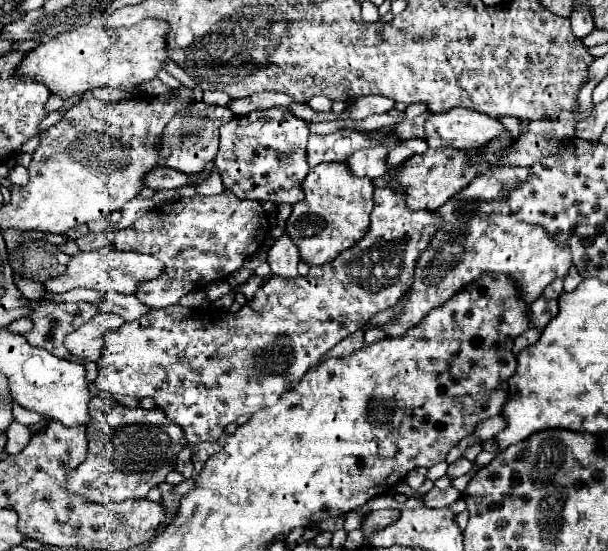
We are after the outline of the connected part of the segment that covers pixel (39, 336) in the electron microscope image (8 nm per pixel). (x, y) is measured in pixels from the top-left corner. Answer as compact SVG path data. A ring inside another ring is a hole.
M41 302L33 306L33 330L25 334L27 342L33 346L41 346L55 354L57 358L67 358L69 352L63 346L67 334L89 322L97 314L97 306L89 302L63 302L51 304Z

